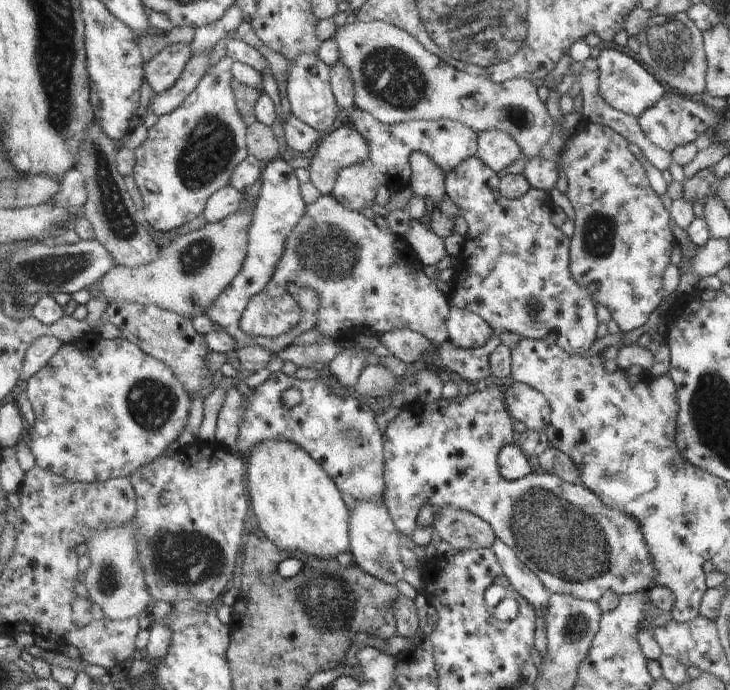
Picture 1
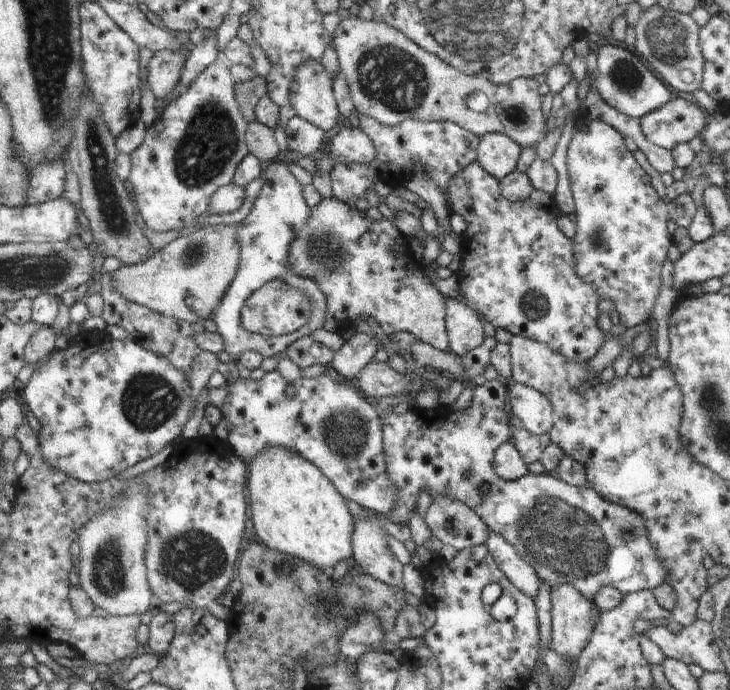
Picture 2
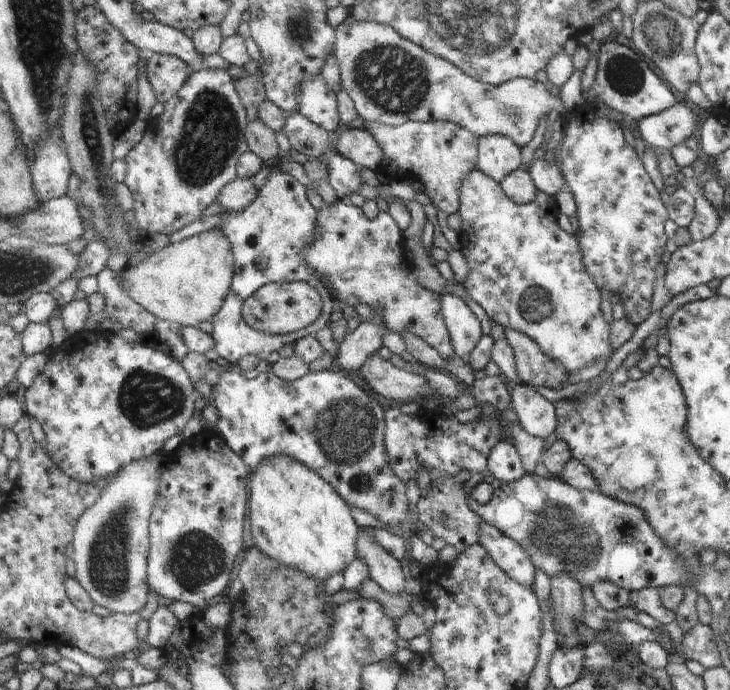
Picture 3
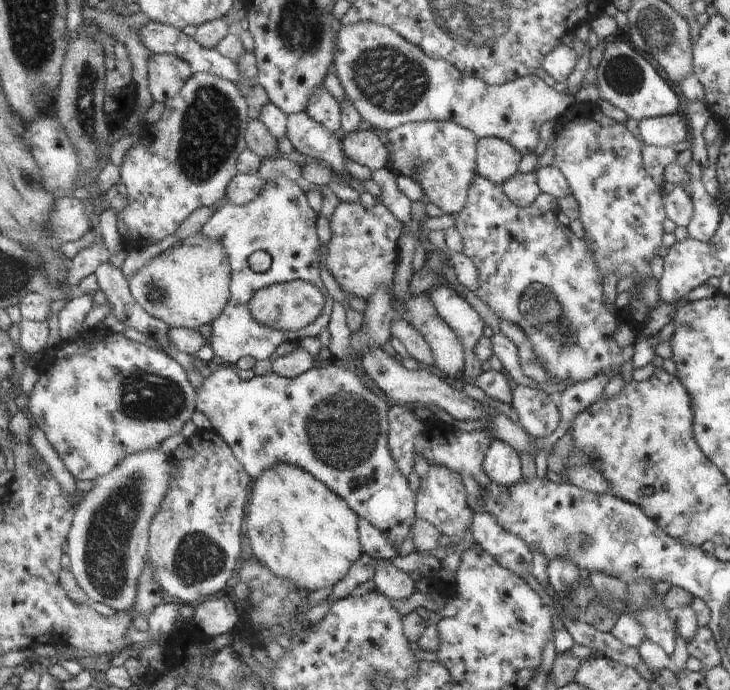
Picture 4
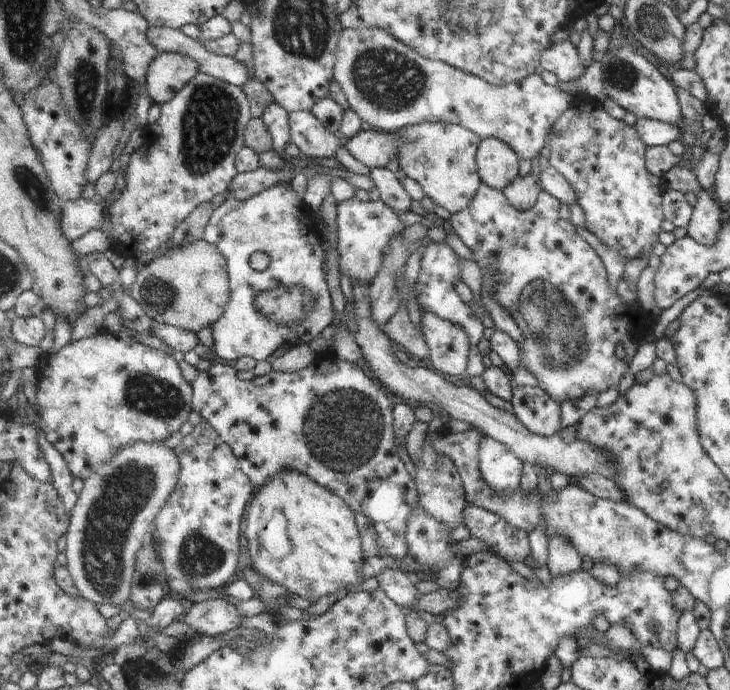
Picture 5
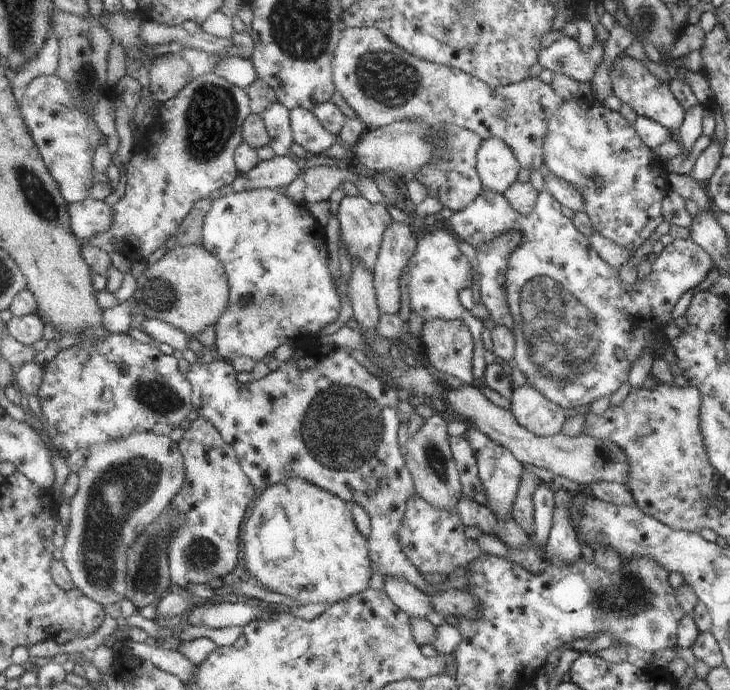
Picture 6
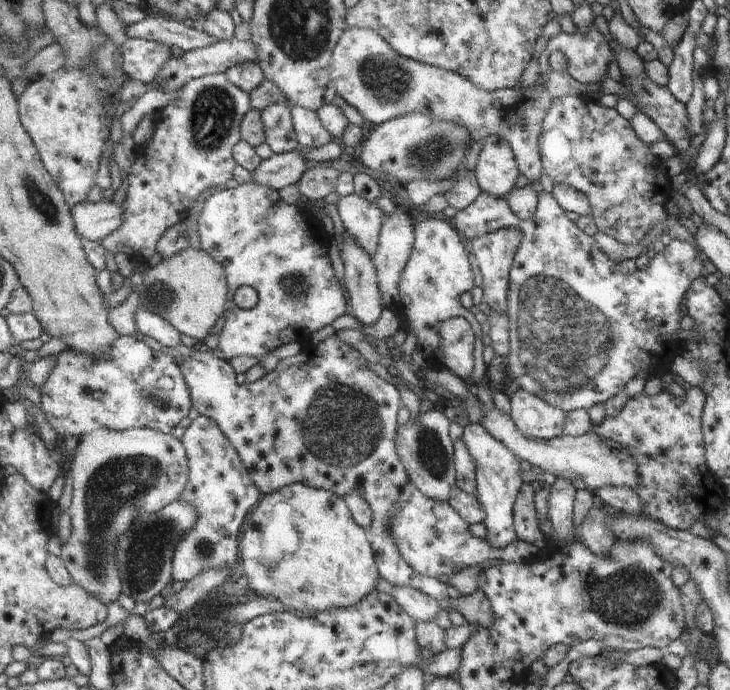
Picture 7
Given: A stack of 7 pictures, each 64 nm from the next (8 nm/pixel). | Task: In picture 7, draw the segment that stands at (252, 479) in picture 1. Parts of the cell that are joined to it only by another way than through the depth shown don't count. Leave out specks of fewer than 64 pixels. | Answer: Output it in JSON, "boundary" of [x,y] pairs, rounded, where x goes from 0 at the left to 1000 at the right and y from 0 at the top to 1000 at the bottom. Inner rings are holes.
{"boundary":[[[404,699],[379,713],[363,714],[352,728],[333,767],[330,809],[344,862],[349,858],[353,867],[384,871],[388,878],[415,890],[433,891],[448,884],[486,878],[516,855],[523,838],[505,770],[484,751],[473,722],[415,699]]]}

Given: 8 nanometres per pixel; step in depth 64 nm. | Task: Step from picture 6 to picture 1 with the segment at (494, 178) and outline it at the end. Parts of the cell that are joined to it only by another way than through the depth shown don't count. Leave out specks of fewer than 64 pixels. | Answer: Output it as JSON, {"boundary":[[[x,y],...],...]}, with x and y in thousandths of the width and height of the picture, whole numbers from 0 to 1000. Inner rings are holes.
{"boundary":[[[667,188],[655,194],[655,222],[670,243],[678,249],[695,246],[718,225],[711,207],[689,188]]]}

